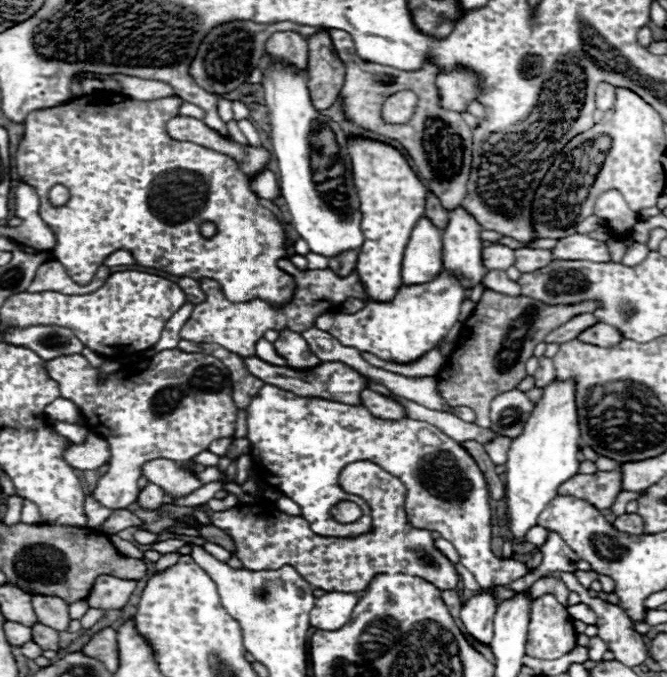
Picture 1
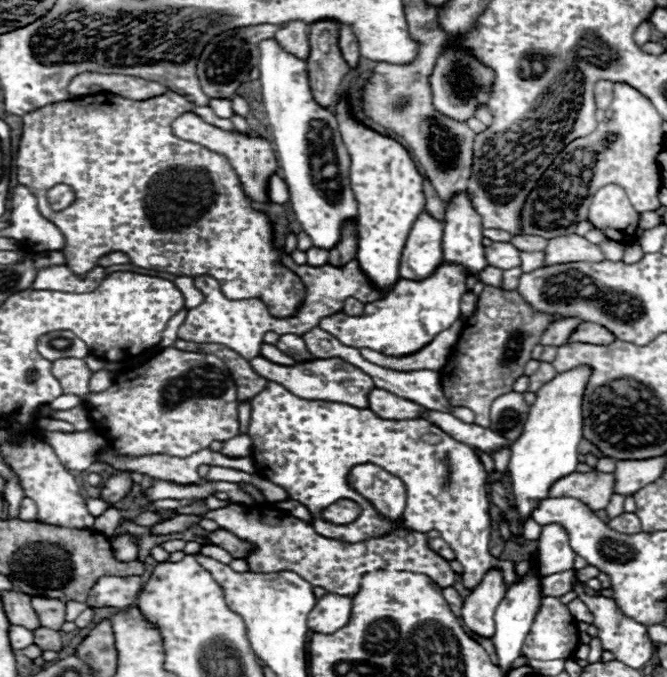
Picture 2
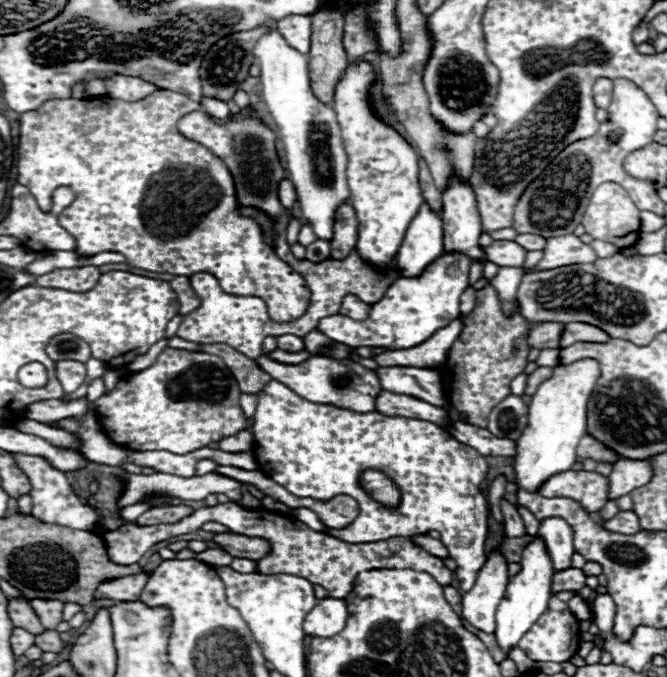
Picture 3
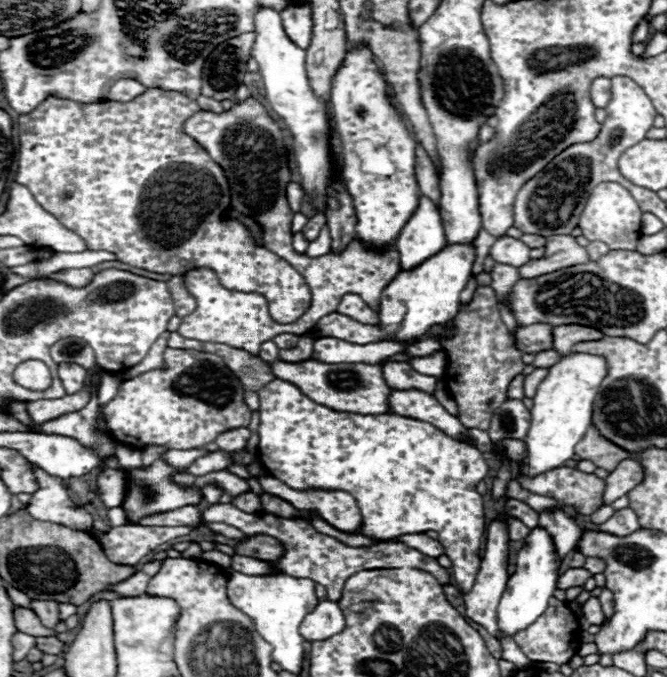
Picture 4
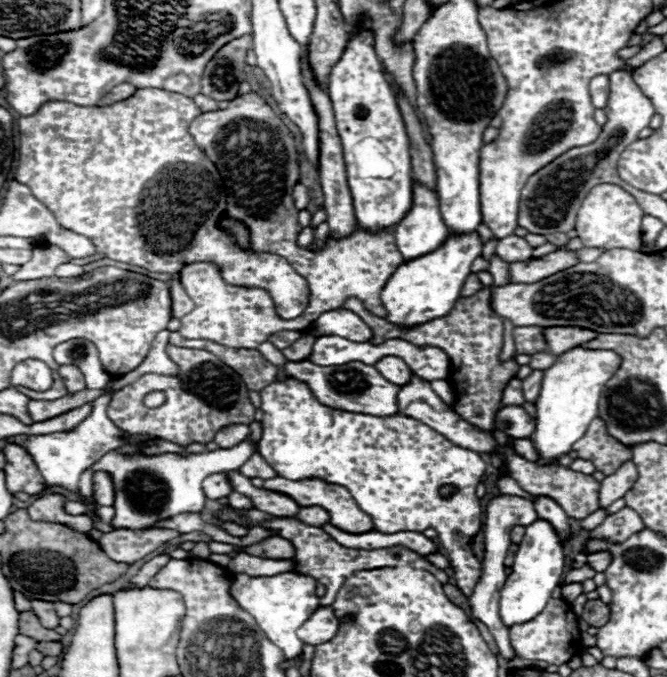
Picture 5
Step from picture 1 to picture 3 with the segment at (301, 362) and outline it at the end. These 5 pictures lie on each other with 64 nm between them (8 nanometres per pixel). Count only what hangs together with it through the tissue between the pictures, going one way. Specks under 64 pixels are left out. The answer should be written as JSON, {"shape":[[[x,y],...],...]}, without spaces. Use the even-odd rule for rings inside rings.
{"shape":[[[280,336],[278,338],[278,348],[286,352],[302,352],[304,350],[304,340],[300,336]]]}

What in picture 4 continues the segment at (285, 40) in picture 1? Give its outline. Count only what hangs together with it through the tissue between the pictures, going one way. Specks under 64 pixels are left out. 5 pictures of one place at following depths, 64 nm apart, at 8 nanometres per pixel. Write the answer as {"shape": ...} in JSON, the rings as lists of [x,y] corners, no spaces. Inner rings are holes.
{"shape":[[[290,6],[282,12],[282,28],[286,36],[296,42],[302,50],[310,46],[312,38],[312,8],[306,6]]]}

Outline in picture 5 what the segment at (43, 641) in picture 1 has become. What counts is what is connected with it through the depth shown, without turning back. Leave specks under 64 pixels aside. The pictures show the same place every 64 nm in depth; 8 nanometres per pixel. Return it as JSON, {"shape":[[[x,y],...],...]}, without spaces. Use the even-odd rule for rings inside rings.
{"shape":[[[38,642],[36,650],[42,652],[44,656],[60,656],[62,654],[62,642]]]}

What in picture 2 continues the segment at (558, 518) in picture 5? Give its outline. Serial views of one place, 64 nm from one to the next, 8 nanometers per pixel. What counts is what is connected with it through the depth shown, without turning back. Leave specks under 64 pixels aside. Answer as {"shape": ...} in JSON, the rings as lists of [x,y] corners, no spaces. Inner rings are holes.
{"shape":[[[544,526],[538,540],[540,546],[540,576],[550,576],[566,570],[574,570],[576,552],[570,548],[568,534],[562,526]]]}

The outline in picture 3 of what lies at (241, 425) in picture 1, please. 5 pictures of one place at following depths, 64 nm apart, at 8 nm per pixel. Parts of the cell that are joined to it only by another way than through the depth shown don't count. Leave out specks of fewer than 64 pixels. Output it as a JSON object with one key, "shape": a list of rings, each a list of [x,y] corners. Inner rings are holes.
{"shape":[[[241,394],[240,407],[247,418],[251,418],[255,412],[257,404],[257,395],[254,394]]]}

